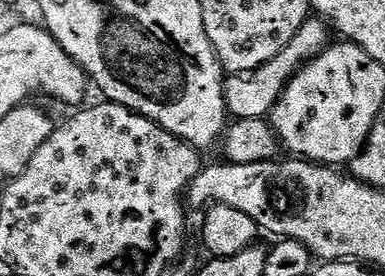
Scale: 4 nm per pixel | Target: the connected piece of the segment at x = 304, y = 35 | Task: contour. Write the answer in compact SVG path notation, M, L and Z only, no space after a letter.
M307 18L306 23L296 33L296 37L292 37L292 41L288 41L288 45L284 45L284 49L280 49L280 53L276 53L276 57L272 57L272 61L260 65L254 71L235 71L227 74L224 79L227 112L234 119L266 119L290 83L291 77L300 68L306 66L311 59L315 59L320 52L326 50L331 42L329 34L331 35L331 32L328 30L327 24L323 23L321 19Z

